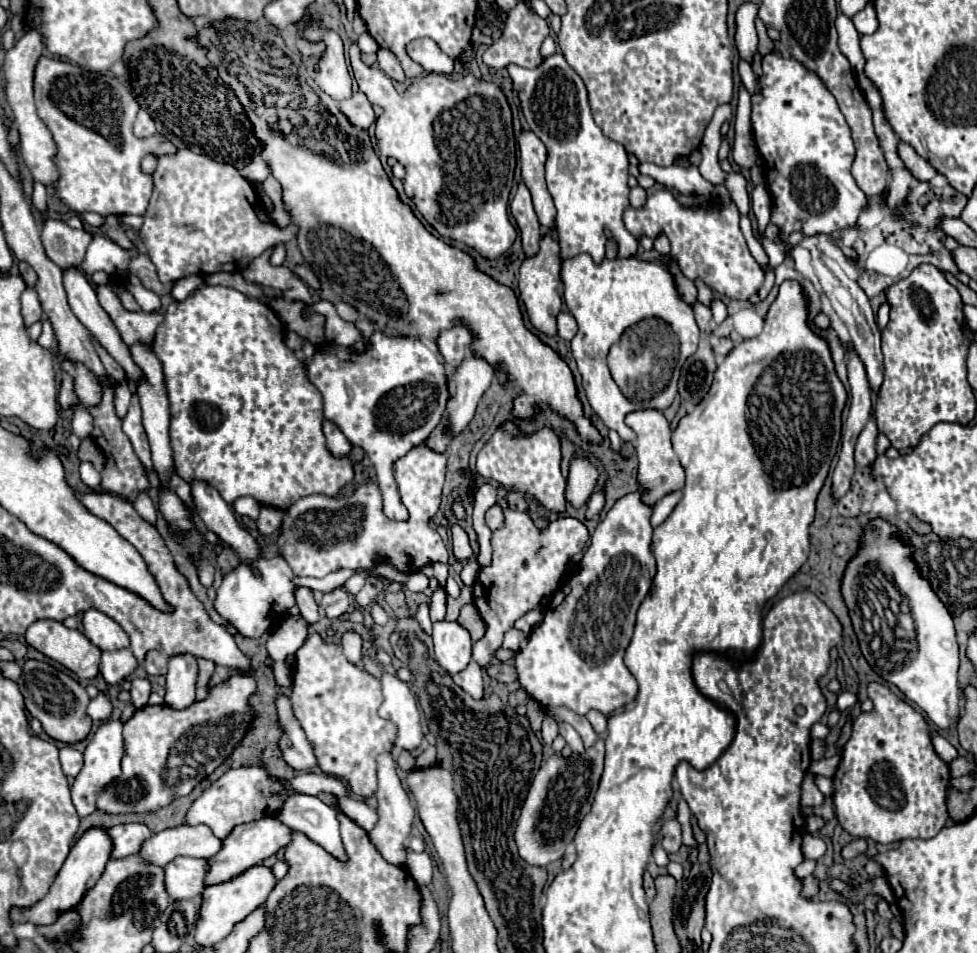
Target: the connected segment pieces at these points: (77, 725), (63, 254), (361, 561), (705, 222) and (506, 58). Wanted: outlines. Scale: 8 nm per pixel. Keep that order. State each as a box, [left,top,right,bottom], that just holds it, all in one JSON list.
[[18,659,92,745],[42,219,92,269],[278,443,448,577],[624,189,764,299],[484,3,550,71]]

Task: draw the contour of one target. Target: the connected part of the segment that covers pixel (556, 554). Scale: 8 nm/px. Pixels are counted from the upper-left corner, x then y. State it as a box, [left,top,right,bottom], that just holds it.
[472,487,588,667]

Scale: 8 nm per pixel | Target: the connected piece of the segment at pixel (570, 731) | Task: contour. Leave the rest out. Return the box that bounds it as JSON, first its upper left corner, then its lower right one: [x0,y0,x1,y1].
[560,723,584,755]

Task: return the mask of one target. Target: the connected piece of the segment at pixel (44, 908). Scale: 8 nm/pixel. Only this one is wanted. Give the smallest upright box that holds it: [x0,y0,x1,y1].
[12,827,112,925]

